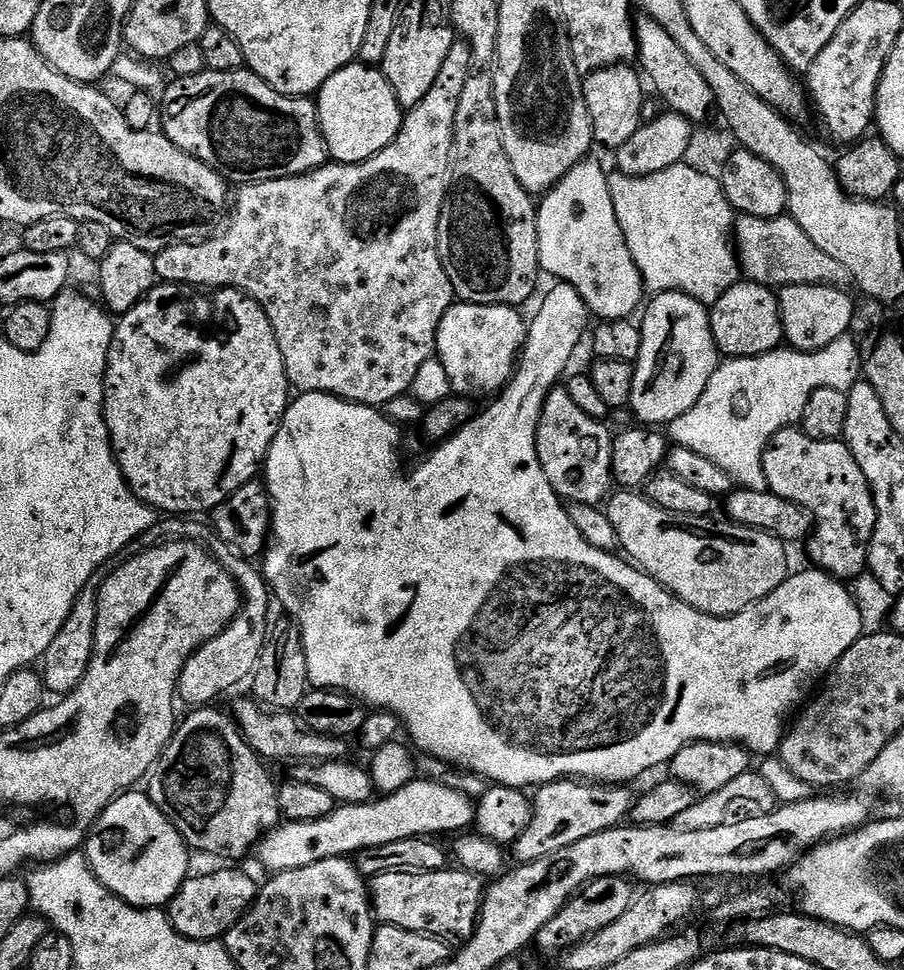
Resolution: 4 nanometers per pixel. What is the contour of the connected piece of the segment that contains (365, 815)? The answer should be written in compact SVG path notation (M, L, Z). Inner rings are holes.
M411 780L402 790L389 792L379 798L367 800L365 804L342 804L326 818L318 818L314 822L294 822L293 820L281 822L260 841L255 849L254 856L260 859L264 868L269 868L269 873L289 872L298 870L302 866L314 866L314 862L322 862L326 858L355 857L367 848L386 846L390 842L402 842L417 838L440 838L443 832L460 834L471 829L476 823L476 806L473 797L466 793L451 788L448 784L439 784L436 780Z

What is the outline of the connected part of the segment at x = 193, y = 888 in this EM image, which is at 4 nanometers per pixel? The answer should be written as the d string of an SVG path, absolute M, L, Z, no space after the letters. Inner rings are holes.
M224 866L221 872L208 872L205 876L193 875L185 880L184 884L174 894L174 898L168 901L166 911L168 919L171 920L174 930L179 936L188 940L215 940L219 941L231 930L234 925L247 914L248 908L256 900L258 884L255 884L244 872L239 872L239 867Z

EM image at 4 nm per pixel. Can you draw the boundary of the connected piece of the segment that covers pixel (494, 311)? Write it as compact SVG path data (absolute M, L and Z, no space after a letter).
M461 301L453 303L448 308L446 314L443 315L442 322L439 323L438 334L436 335L436 358L442 362L442 366L446 369L446 374L450 377L451 386L453 391L458 394L472 394L474 390L480 390L482 392L494 392L496 390L501 391L515 375L515 370L518 366L518 357L524 349L524 344L528 339L528 327L527 321L523 320L521 312L517 307L507 304L478 304L470 303L468 301Z

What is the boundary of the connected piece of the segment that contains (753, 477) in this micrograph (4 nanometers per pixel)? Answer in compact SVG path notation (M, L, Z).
M836 351L811 353L812 368L716 368L710 382L706 382L706 390L702 390L702 398L698 398L698 402L694 402L686 414L667 425L666 432L671 443L686 446L694 450L694 454L702 454L702 458L710 458L710 462L722 466L722 470L726 470L726 474L730 474L739 487L767 492L764 452L768 443L782 429L799 425L803 421L806 402L810 402L810 394L814 394L814 390L833 388L847 392L861 379L861 353Z

